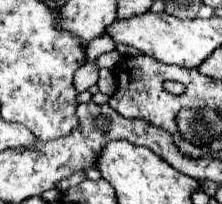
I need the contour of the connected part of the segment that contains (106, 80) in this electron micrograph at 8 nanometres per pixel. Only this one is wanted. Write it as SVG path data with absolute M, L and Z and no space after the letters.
M101 68L97 86L99 86L99 90L101 90L103 94L109 94L109 96L111 96L111 94L115 92L115 86L117 86L117 80L115 80L113 70L109 70L109 68Z

